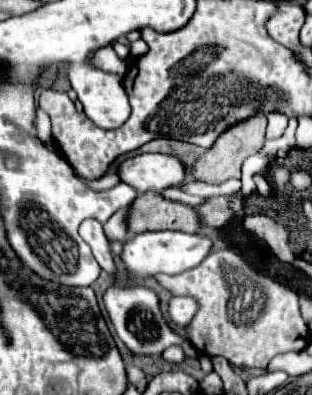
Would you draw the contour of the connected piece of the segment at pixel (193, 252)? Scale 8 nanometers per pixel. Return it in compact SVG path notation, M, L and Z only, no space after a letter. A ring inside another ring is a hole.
M144 232L136 234L134 238L124 242L120 260L126 266L126 272L132 280L146 280L154 278L156 274L180 274L194 266L198 266L210 250L212 242L198 234L186 232Z

